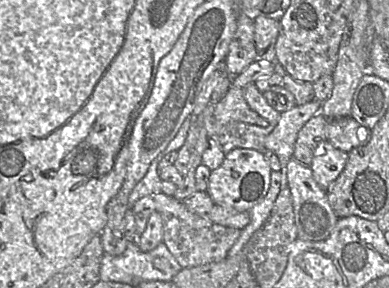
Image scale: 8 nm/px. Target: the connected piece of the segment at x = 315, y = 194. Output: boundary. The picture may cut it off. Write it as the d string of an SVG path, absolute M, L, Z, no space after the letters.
M291 157L285 166L287 186L291 192L297 238L306 241L320 241L329 236L339 219L327 198L327 193L314 179L310 166L303 165Z

